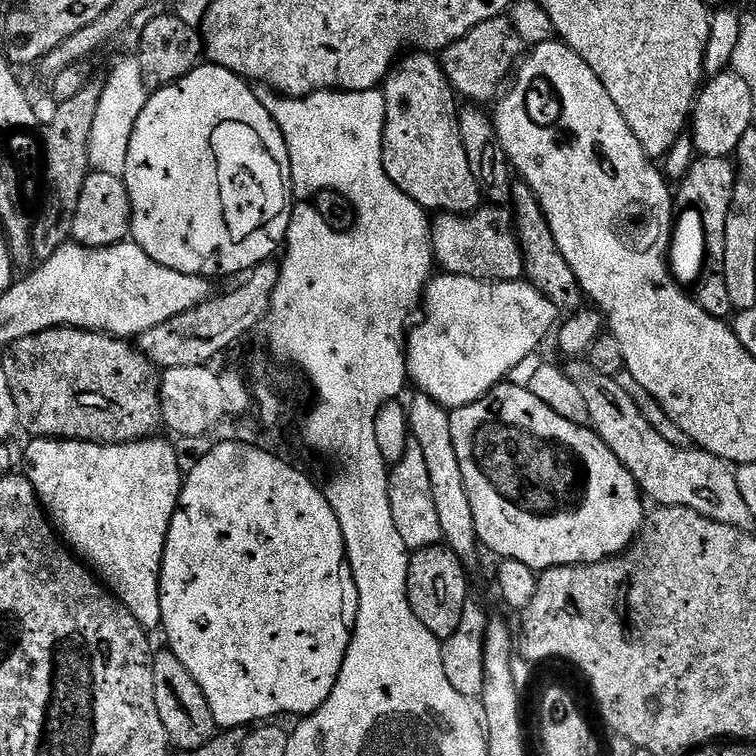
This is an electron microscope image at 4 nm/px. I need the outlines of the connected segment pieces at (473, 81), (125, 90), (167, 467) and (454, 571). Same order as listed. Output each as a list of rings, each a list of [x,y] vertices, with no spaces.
[[[502,15],[474,26],[474,30],[470,30],[465,36],[458,38],[458,42],[439,53],[438,59],[457,97],[464,99],[465,96],[468,99],[465,101],[488,106],[501,95],[506,81],[521,63],[525,52],[523,38],[514,30],[511,19],[507,15]]]
[[[135,58],[124,60],[104,80],[104,93],[98,102],[90,134],[90,165],[102,174],[123,177],[126,170],[126,154],[130,154],[130,134],[134,134],[134,122],[146,106],[150,93],[142,82],[142,66]]]
[[[41,436],[27,441],[22,468],[59,539],[103,581],[145,630],[159,629],[162,625],[162,558],[170,522],[180,507],[185,477],[182,468],[180,472],[180,456],[175,446],[156,439],[160,438],[145,438],[129,444],[95,444],[89,440],[52,440]]]
[[[439,544],[434,547],[415,549],[409,555],[407,570],[407,598],[418,620],[442,642],[453,636],[469,603],[467,569],[447,548]]]

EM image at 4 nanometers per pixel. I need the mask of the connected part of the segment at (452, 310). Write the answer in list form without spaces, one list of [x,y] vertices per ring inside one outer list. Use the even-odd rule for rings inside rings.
[[[443,273],[433,277],[429,281],[425,289],[425,294],[422,298],[422,313],[424,316],[420,324],[411,329],[409,337],[406,341],[406,358],[408,366],[408,374],[411,383],[416,384],[417,388],[423,395],[434,398],[440,405],[449,410],[461,408],[464,405],[473,404],[474,401],[483,399],[488,395],[489,390],[501,383],[509,374],[514,366],[523,364],[549,334],[550,330],[555,329],[559,321],[560,309],[556,304],[550,302],[545,295],[542,295],[535,287],[529,284],[526,280],[506,280],[506,281],[486,281],[474,278],[466,278],[462,275],[450,275]]]

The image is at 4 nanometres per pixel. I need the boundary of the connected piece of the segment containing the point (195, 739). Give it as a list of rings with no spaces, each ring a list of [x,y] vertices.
[[[171,650],[163,651],[157,651],[152,658],[154,702],[158,706],[158,718],[162,718],[162,726],[166,726],[169,745],[173,749],[181,748],[181,753],[186,754],[198,750],[198,746],[206,746],[206,742],[216,737],[218,729],[214,714],[210,714],[206,694],[202,694],[202,686],[194,682],[194,674],[182,666],[182,661]]]

